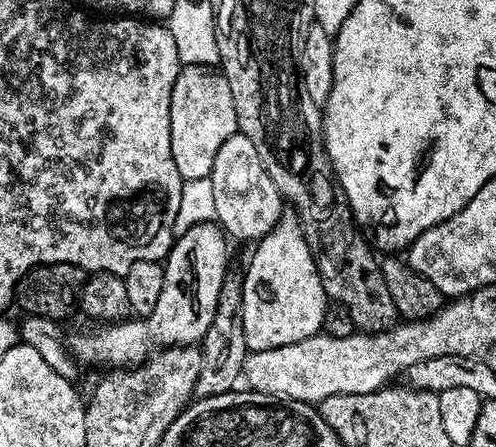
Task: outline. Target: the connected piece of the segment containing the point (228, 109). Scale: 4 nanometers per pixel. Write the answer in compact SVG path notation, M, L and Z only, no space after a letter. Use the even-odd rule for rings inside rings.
M182 66L176 76L176 84L172 84L172 104L170 105L170 135L172 136L172 160L176 160L176 172L180 172L180 176L187 183L196 184L202 178L209 178L212 172L212 164L216 152L220 152L220 146L224 144L224 140L228 140L228 136L239 133L238 121L236 120L236 104L232 104L232 88L228 88L228 80L217 69L209 66Z

